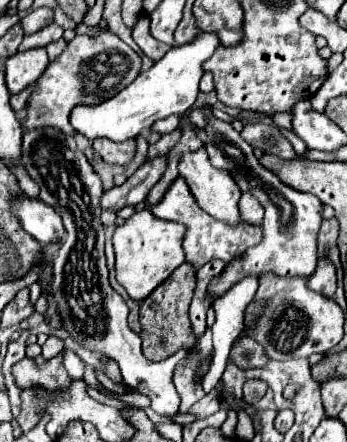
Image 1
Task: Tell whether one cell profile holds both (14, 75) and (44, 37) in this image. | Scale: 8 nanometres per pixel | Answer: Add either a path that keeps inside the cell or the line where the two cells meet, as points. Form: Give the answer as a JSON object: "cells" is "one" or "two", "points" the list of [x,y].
{"cells":"two","points":[[18,52],[28,51],[29,49],[36,49],[41,47],[46,48]]}

